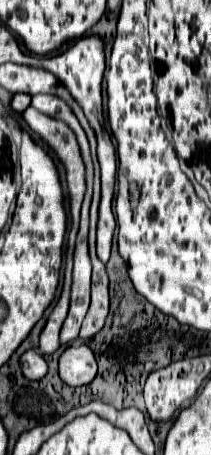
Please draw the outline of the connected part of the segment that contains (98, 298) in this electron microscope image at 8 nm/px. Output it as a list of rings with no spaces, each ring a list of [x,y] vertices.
[[[91,248],[91,260],[93,260],[93,290],[91,290],[91,306],[79,334],[79,338],[83,340],[93,338],[105,326],[109,314],[109,276],[105,264],[97,258],[93,248]]]

